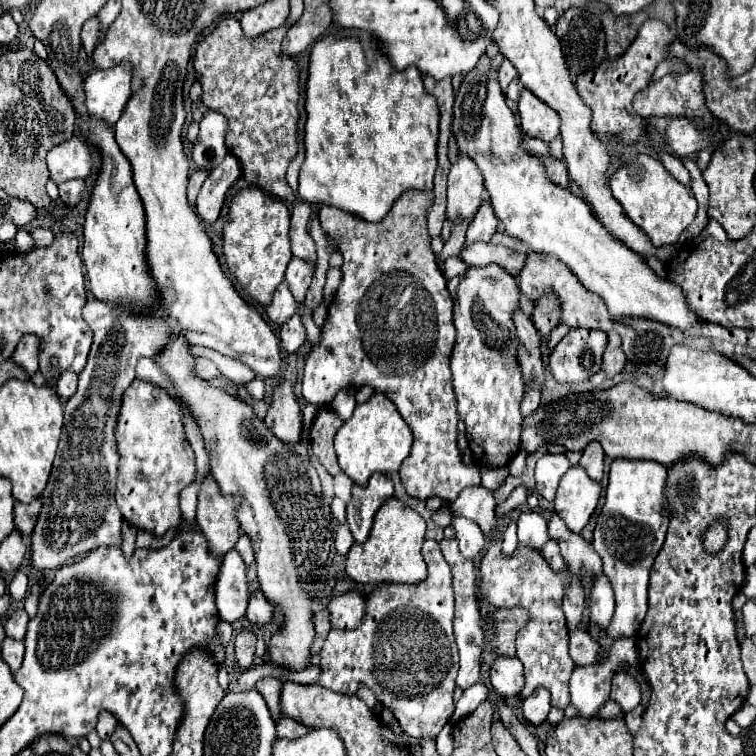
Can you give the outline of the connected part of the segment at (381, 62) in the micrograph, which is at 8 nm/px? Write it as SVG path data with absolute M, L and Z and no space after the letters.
M338 31L316 41L308 63L306 81L306 161L300 169L298 193L306 203L324 203L378 223L394 201L408 189L432 189L436 171L438 105L426 93L416 67L394 71L392 61L366 31Z

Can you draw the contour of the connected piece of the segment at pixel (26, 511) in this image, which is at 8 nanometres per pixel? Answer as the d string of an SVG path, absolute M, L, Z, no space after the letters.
M36 497L30 503L20 503L20 501L14 503L14 523L16 523L16 529L22 533L22 537L32 535L34 525L36 525L38 515L40 515L40 509L42 509L40 497Z

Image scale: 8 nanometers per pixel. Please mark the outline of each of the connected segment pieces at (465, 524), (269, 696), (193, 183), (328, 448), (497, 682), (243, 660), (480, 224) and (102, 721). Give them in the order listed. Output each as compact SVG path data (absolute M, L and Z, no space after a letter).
M454 513L452 521L450 521L450 527L456 531L456 539L460 543L462 555L466 555L468 559L474 559L474 557L482 555L486 539L484 539L484 533L480 531L480 527L474 521Z
M264 677L256 683L256 691L264 697L272 715L278 715L278 691L280 691L280 687L282 687L282 681L278 681L274 677Z
M198 169L190 175L190 179L188 179L188 203L190 205L196 203L196 195L198 195L198 191L200 191L206 177L208 177L208 171L204 171L204 169Z
M320 405L310 425L310 451L330 475L340 473L336 453L332 447L332 437L342 423L344 421L340 419L340 415L334 409L330 409L330 405Z
M496 657L490 669L490 683L500 697L518 695L524 683L520 659L518 657Z
M242 631L234 637L234 651L236 651L236 661L240 667L250 667L254 659L254 645L256 645L256 635L252 631Z
M484 199L482 207L478 209L478 215L474 215L470 227L468 227L468 233L466 233L466 245L472 245L472 243L488 243L494 235L498 227L498 221L494 219L494 211L488 203L488 199Z
M100 713L98 725L96 725L96 731L98 731L100 739L110 739L112 731L116 729L116 725L118 725L118 721L116 721L114 715L110 715L110 713Z

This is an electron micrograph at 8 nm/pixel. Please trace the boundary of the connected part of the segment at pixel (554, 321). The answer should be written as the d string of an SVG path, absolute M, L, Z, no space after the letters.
M546 297L536 303L534 325L540 335L548 335L558 325L558 301L554 297Z

